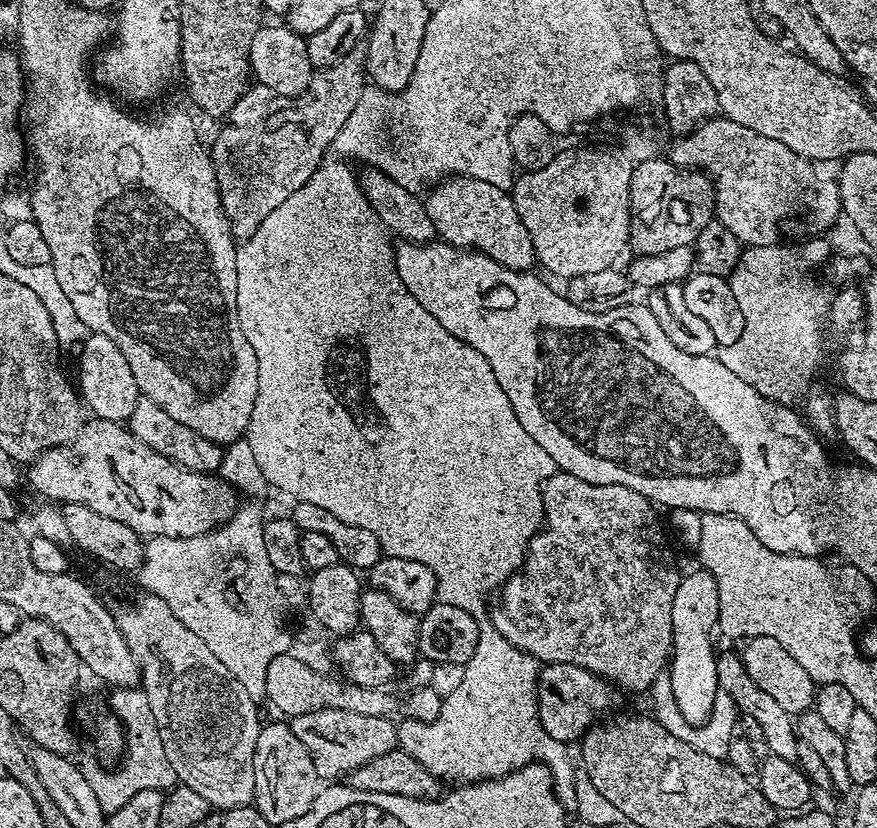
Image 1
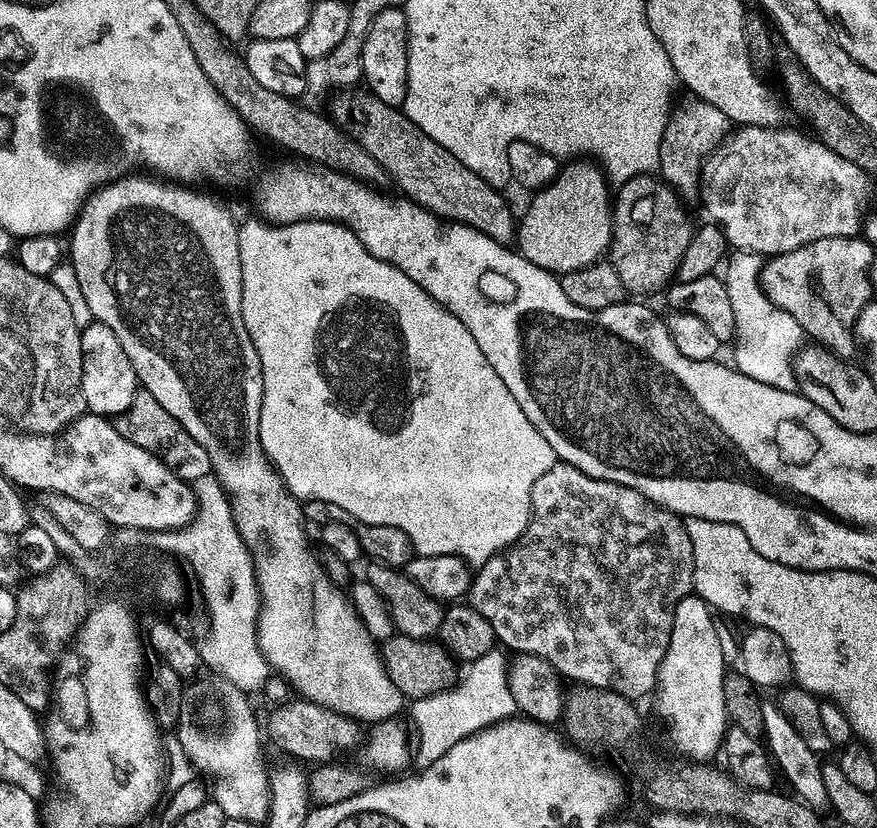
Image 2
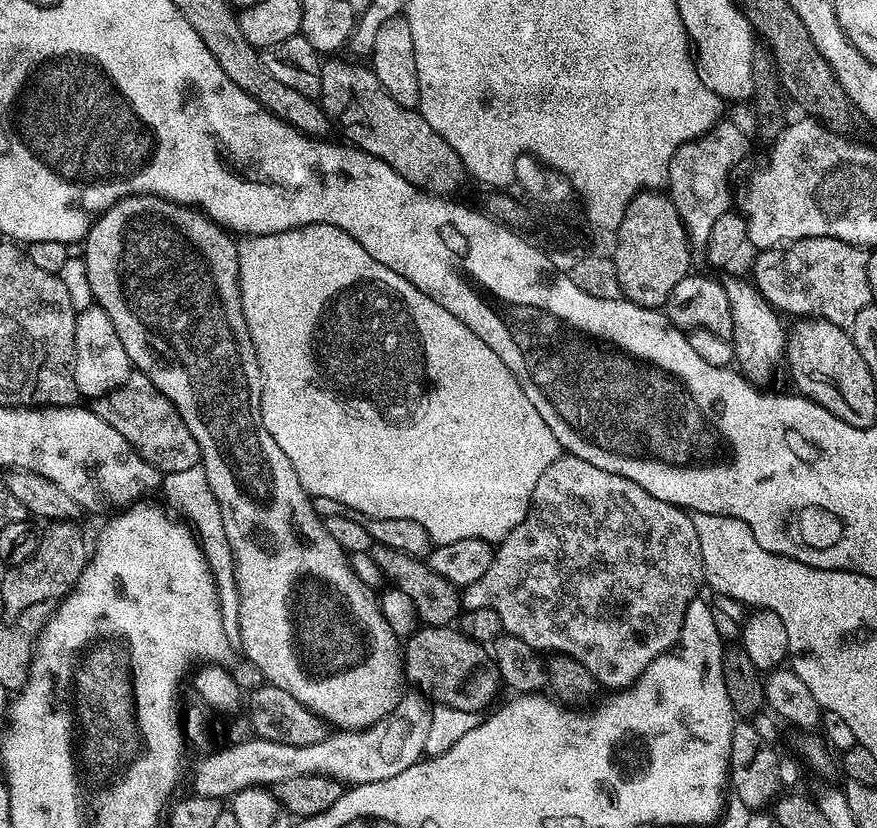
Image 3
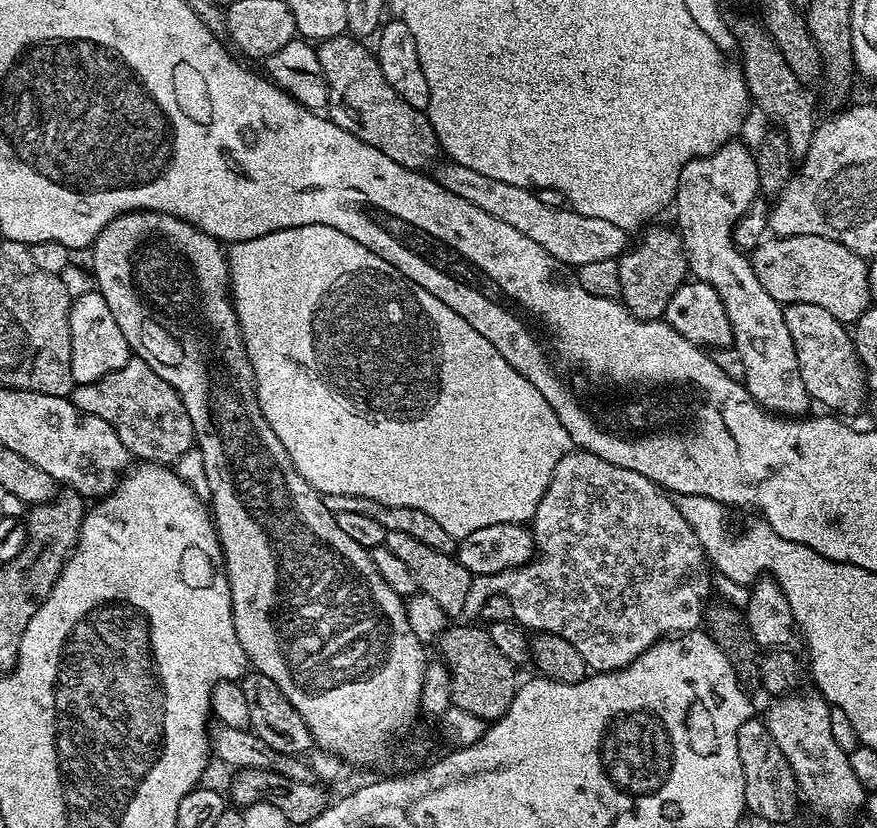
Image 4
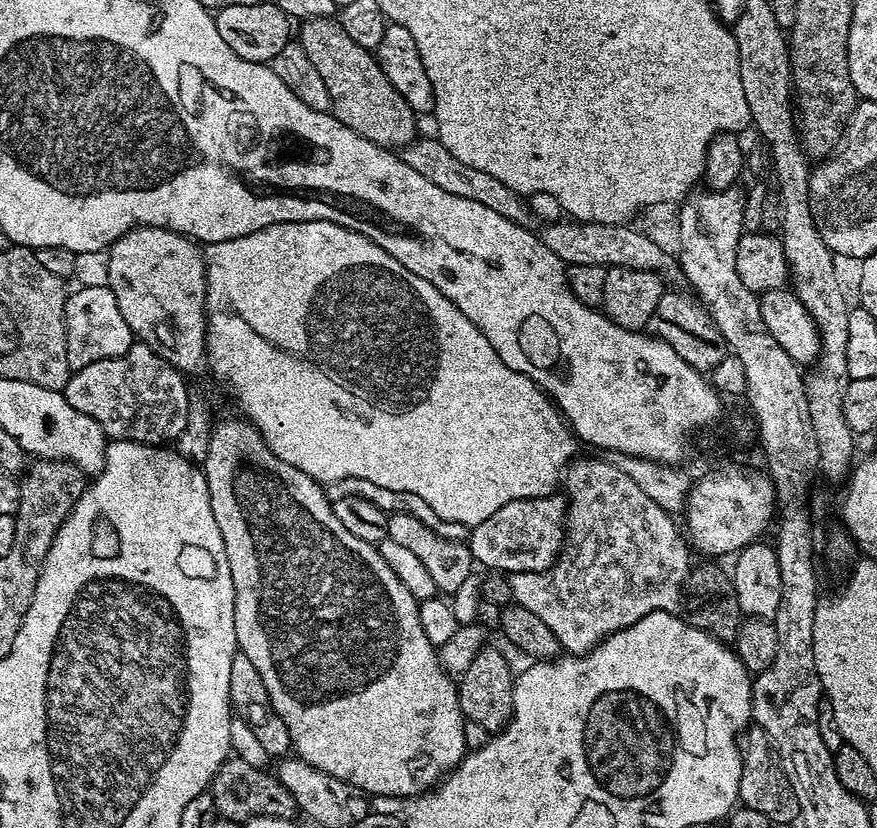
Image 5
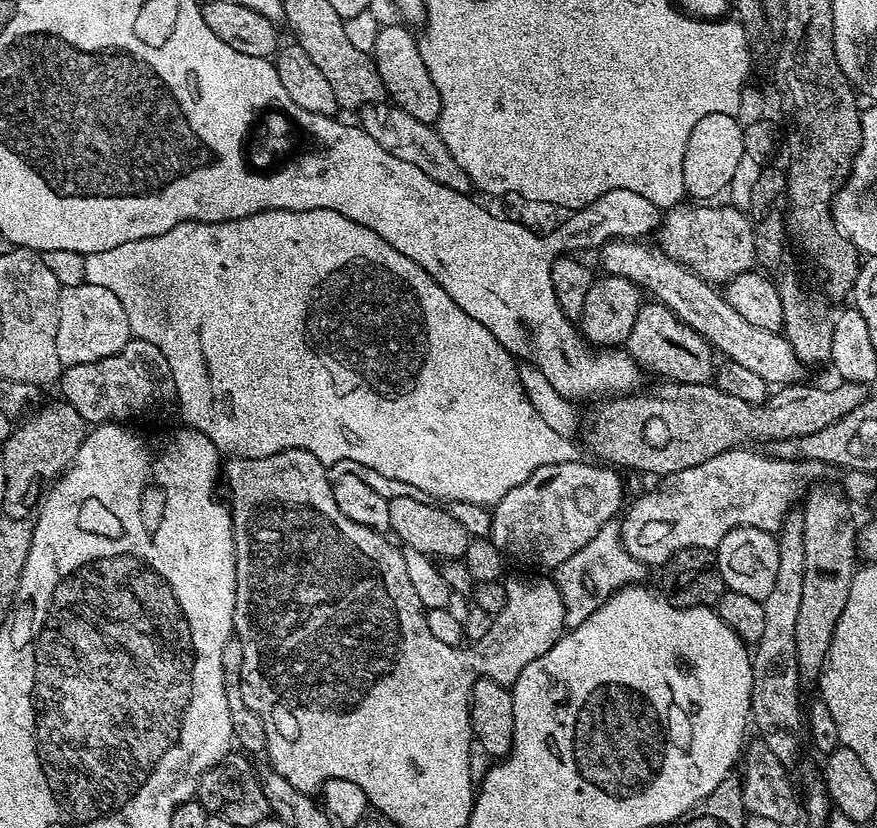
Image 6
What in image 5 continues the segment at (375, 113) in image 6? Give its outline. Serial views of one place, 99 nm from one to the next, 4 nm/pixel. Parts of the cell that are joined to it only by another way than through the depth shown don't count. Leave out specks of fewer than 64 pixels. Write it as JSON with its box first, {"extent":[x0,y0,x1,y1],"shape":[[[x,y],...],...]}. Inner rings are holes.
{"extent":[400,138,532,225],"shape":[[[420,138],[405,145],[400,152],[401,159],[411,169],[417,170],[418,174],[422,174],[428,182],[441,187],[446,193],[479,202],[482,206],[486,206],[486,210],[494,210],[494,214],[502,214],[502,218],[515,224],[531,225],[532,212],[524,205],[525,197],[521,193],[510,190],[510,186],[506,186],[504,182],[498,182],[498,178],[492,177],[491,174],[485,174],[482,170],[462,164],[438,138],[431,139]]]}

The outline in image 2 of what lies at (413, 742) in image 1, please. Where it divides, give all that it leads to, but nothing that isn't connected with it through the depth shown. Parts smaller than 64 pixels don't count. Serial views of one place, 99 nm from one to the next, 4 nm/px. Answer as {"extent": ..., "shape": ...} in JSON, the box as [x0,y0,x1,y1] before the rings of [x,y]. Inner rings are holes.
{"extent":[411,650,517,769],"shape":[[[493,650],[485,654],[482,658],[471,661],[467,665],[468,673],[461,675],[453,683],[452,687],[445,688],[442,692],[436,692],[432,696],[425,696],[423,700],[411,701],[412,707],[412,728],[417,732],[416,740],[414,736],[414,764],[417,769],[430,766],[450,750],[458,742],[462,742],[466,737],[480,733],[484,729],[491,728],[503,721],[517,715],[514,694],[510,694],[508,685],[508,668],[510,665],[509,657],[503,651]]]}

